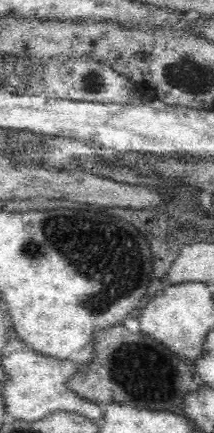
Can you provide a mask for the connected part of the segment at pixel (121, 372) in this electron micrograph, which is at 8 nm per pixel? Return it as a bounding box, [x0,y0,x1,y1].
[67,324,195,412]

